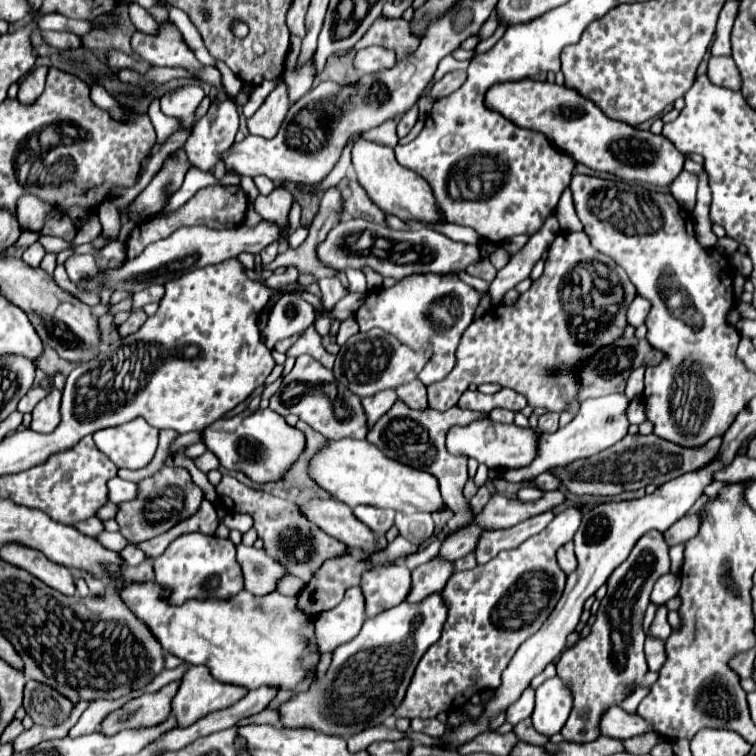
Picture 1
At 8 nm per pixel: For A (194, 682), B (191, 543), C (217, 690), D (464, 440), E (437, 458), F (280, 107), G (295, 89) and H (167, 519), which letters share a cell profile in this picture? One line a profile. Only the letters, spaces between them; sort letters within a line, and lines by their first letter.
A C
B
D
E
F
G
H

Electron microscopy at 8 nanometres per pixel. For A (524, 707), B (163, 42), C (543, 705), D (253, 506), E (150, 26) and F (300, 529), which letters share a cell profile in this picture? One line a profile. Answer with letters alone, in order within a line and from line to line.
A
B
C
D F
E

